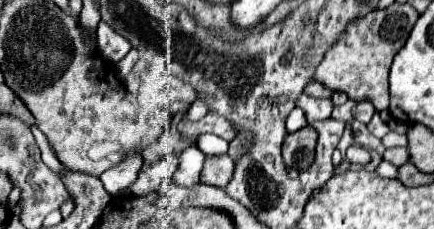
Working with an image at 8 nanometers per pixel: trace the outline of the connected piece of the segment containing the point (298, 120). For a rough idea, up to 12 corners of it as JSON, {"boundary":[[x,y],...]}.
{"boundary":[[299,108],[287,114],[285,128],[297,132],[305,126],[305,116]]}

